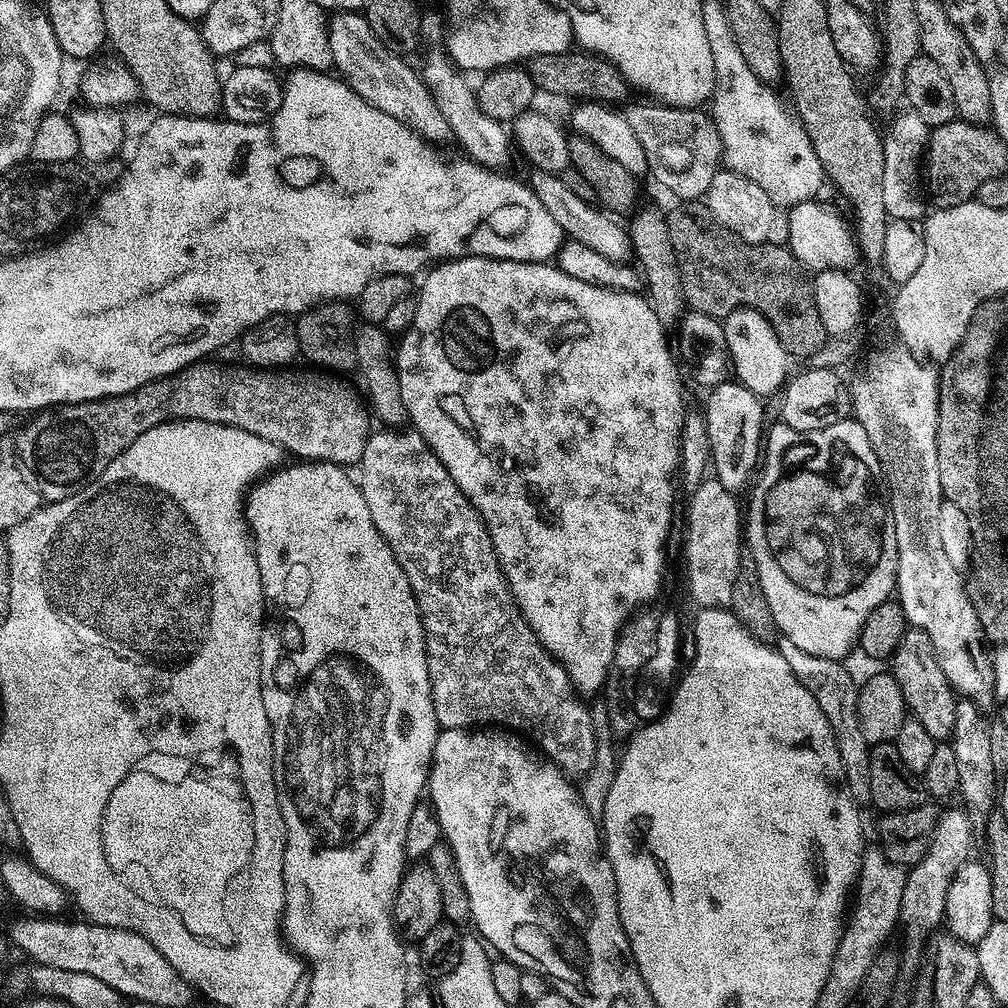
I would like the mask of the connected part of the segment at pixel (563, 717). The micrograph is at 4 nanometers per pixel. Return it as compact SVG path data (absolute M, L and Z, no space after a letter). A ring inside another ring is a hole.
M388 426L384 432L373 431L366 442L366 450L362 450L362 458L358 465L358 483L362 490L362 498L366 498L366 506L370 506L370 518L374 518L374 524L392 550L394 556L398 558L398 564L402 570L406 570L406 578L410 578L410 586L414 590L414 598L418 602L420 617L424 623L424 641L428 651L428 673L430 674L430 686L432 687L432 701L434 702L434 714L436 715L437 725L441 729L446 728L467 728L475 729L477 726L503 726L517 734L529 736L527 739L547 759L551 760L565 776L575 778L584 776L596 764L596 724L592 721L592 712L583 704L581 693L564 665L551 652L544 648L543 642L536 636L531 625L526 622L526 618L520 613L520 607L512 596L512 590L508 585L508 579L500 569L500 558L496 554L496 547L492 544L492 539L488 533L488 527L480 512L458 490L454 478L446 470L431 446L411 427Z

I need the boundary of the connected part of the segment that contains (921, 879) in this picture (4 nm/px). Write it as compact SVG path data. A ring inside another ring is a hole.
M963 807L948 808L936 817L932 839L925 850L925 856L906 872L906 890L902 890L900 920L908 926L908 936L917 942L923 941L929 934L944 924L946 910L946 890L956 876L960 864L964 864L973 855L972 827L974 821Z

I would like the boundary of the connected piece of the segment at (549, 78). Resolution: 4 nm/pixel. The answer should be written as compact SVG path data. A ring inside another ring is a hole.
M569 50L553 56L539 56L530 62L530 71L532 81L541 93L569 96L572 102L599 102L609 106L620 106L620 103L623 105L629 99L629 81L607 56L597 56L595 52Z

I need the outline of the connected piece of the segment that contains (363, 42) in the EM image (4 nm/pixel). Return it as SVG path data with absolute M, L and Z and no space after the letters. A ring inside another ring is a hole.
M340 10L336 16L327 21L328 37L330 38L330 54L332 55L332 68L338 73L339 79L349 84L370 106L382 110L382 114L390 114L390 118L398 118L403 124L408 125L413 131L420 133L421 136L440 142L446 136L447 124L442 118L441 112L435 106L434 98L427 90L427 86L421 80L421 75L417 69L411 68L407 64L403 55L391 52L385 44L370 30L368 19L356 10Z

